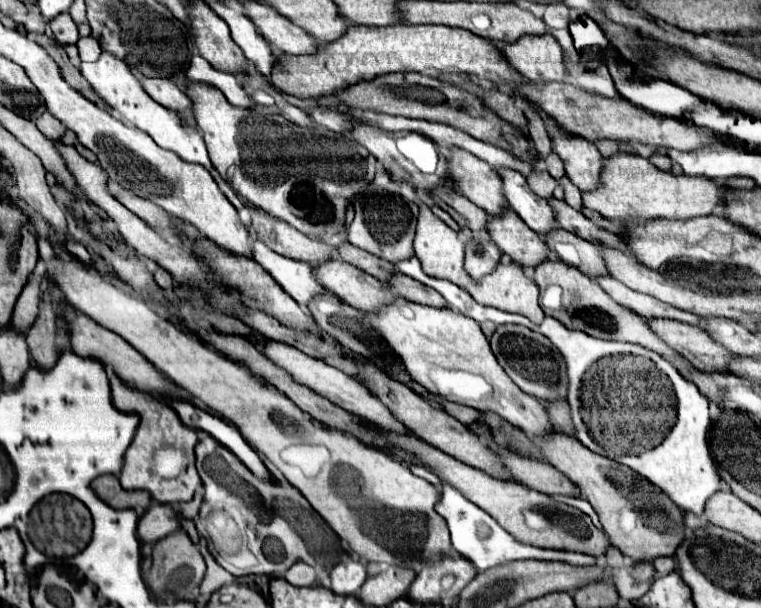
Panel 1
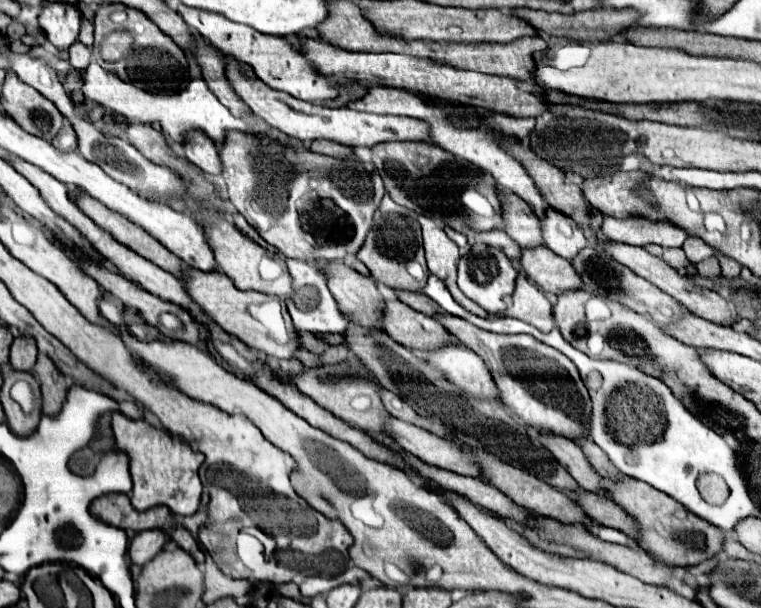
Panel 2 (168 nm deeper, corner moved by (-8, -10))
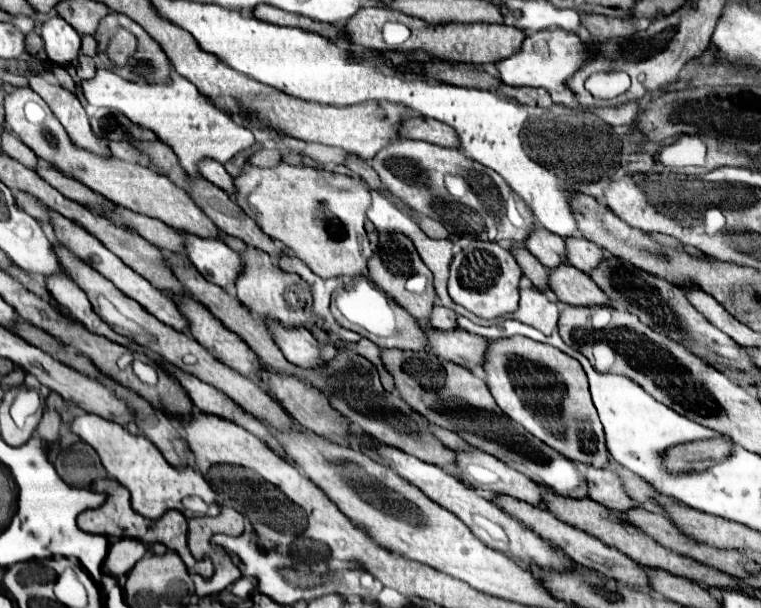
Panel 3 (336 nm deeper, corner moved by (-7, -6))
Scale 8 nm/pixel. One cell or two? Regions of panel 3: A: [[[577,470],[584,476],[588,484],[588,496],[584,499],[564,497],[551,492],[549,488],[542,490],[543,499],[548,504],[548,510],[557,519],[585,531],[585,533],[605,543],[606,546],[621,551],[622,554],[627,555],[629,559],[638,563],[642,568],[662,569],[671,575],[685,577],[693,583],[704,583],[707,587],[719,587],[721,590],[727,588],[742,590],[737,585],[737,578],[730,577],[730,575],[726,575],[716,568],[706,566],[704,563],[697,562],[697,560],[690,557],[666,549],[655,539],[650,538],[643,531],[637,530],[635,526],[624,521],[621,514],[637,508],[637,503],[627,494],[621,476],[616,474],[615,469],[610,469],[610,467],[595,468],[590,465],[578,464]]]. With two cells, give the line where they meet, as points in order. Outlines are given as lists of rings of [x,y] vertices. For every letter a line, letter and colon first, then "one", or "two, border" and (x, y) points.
A: two, border (588, 497), (612, 510), (616, 510), (620, 514)

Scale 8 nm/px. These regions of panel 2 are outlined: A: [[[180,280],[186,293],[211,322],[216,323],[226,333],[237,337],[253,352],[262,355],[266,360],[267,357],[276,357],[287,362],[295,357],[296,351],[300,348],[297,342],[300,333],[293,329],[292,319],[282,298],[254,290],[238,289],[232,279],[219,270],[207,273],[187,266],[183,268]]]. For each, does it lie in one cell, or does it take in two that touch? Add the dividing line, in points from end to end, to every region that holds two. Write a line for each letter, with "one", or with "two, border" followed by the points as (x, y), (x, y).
A: one

